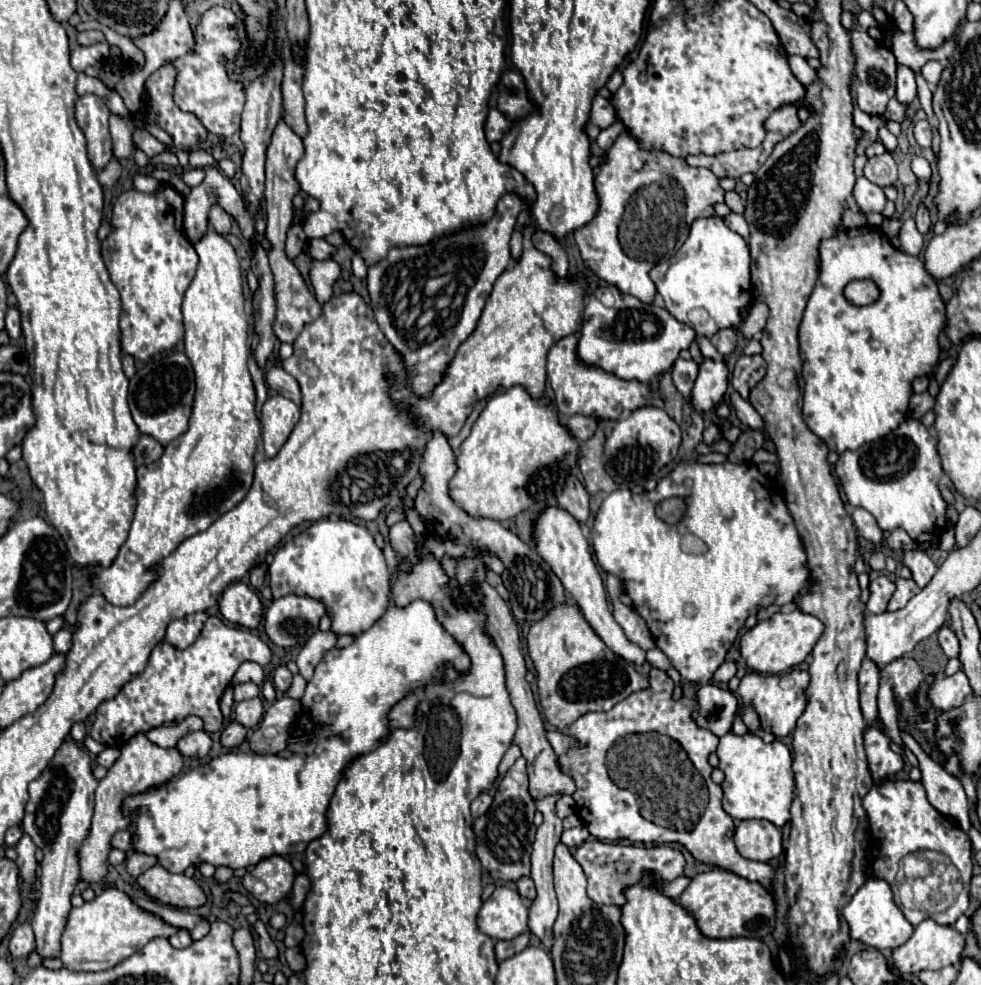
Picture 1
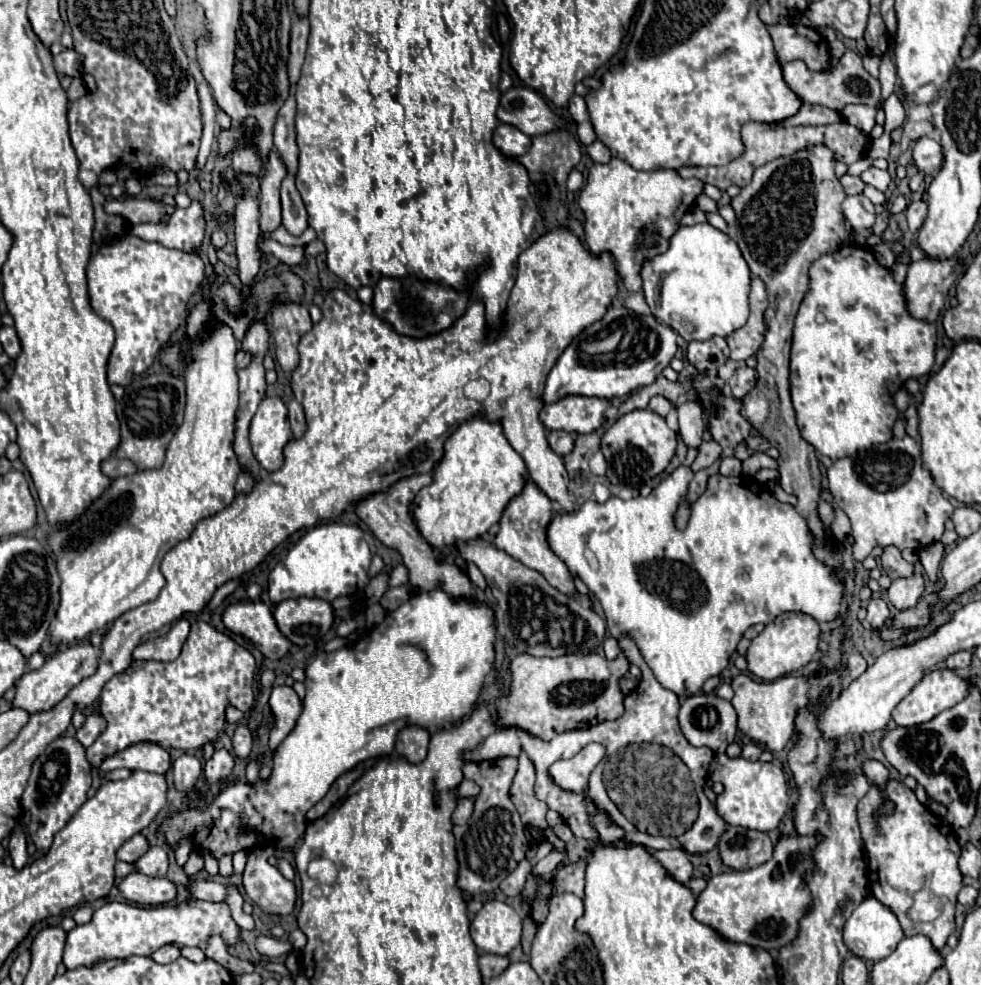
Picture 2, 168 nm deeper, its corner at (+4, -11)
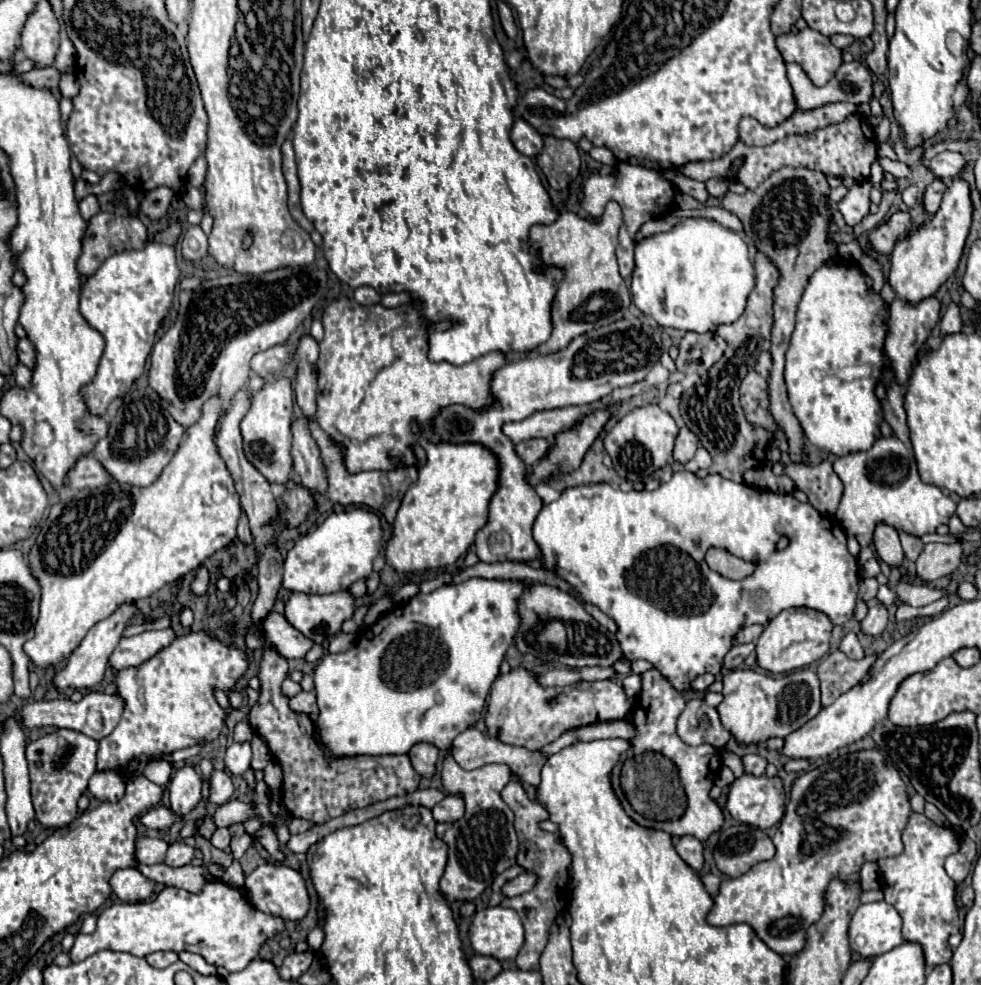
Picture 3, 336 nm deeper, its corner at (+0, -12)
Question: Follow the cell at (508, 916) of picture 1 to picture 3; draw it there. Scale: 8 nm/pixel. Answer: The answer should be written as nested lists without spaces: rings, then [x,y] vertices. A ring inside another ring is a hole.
[[[492,906],[474,914],[470,924],[470,944],[476,954],[496,960],[516,958],[524,942],[524,928],[512,908]]]

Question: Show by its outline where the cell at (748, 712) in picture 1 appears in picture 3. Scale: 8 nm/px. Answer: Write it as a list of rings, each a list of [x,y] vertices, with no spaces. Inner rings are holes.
[[[746,754],[742,758],[742,762],[744,762],[744,770],[748,774],[754,774],[754,776],[762,776],[764,770],[766,770],[766,764],[768,764],[766,758],[760,756],[760,754]]]

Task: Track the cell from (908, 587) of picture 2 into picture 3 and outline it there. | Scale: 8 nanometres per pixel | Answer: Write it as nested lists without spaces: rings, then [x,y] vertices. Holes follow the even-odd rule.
[[[926,544],[916,560],[916,574],[922,582],[934,582],[952,574],[962,558],[962,544]]]

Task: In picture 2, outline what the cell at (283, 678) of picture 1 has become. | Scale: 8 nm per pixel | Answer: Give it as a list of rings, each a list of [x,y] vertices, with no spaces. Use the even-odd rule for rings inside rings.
[[[282,685],[282,687],[272,688],[268,705],[270,705],[270,709],[276,717],[274,727],[270,731],[270,741],[268,741],[268,747],[270,747],[268,759],[272,759],[274,753],[276,753],[276,747],[292,731],[300,711],[302,711],[302,699],[296,695],[296,691],[292,687]]]

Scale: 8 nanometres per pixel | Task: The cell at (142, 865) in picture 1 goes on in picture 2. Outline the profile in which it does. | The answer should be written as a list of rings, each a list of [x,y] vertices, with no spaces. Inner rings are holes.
[[[152,847],[138,863],[138,871],[150,877],[166,877],[168,871],[168,853],[164,847]]]

